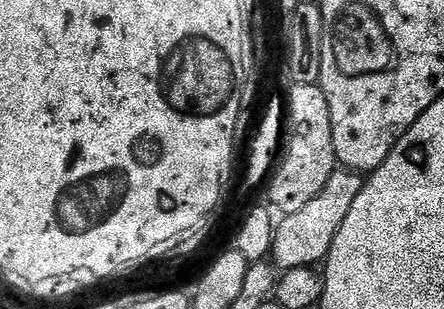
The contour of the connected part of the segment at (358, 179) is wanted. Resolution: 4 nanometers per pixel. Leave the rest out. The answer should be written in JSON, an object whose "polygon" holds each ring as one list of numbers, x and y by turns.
{"polygon":[[338,169,326,181,326,189,310,205,298,209,298,213,290,213,279,220,276,236,272,242,271,262,281,272,299,267,316,267,327,260,330,245,334,245,334,237,338,237,338,229,342,229,342,221,346,221,358,193,362,193,365,176,355,171]]}

